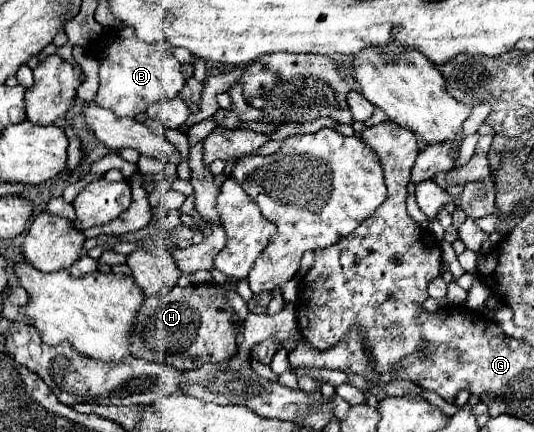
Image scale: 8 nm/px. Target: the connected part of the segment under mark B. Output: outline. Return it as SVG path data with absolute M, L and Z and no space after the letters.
M121 27L117 35L105 36L108 43L96 55L99 65L99 89L101 107L111 109L119 117L135 117L145 113L151 103L159 99L173 99L179 95L185 77L181 73L181 63L171 53L167 43L141 43L131 27Z

